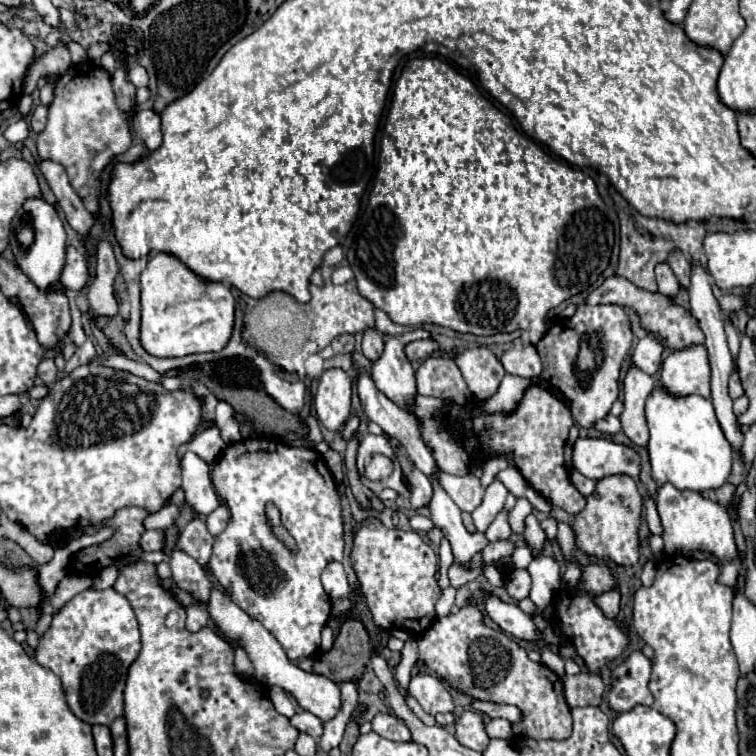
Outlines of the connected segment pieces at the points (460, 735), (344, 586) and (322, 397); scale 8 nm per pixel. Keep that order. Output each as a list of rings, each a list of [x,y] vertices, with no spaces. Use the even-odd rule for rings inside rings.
[[[463,712],[455,720],[455,736],[463,746],[469,746],[471,750],[485,752],[489,746],[489,736],[485,732],[485,722],[479,712]]]
[[[329,562],[321,574],[321,580],[323,580],[323,588],[331,600],[337,600],[337,598],[343,598],[349,594],[347,576],[345,576],[341,562]]]
[[[339,368],[327,370],[319,378],[315,410],[323,426],[331,432],[339,432],[351,414],[351,386],[353,380]]]

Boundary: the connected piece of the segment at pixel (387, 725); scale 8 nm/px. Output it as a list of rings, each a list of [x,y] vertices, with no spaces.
[[[377,714],[373,720],[373,732],[389,740],[401,740],[401,742],[411,740],[409,728],[405,726],[405,722],[393,714]]]

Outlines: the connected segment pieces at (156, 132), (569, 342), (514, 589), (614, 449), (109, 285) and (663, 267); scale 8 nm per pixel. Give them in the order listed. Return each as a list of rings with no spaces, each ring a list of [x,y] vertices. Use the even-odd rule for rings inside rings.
[[[141,110],[133,116],[135,138],[141,140],[149,152],[161,146],[161,120],[153,110]]]
[[[591,304],[577,306],[573,318],[565,320],[561,326],[551,326],[549,332],[537,342],[535,348],[543,360],[543,380],[561,390],[565,400],[571,404],[571,414],[575,422],[581,428],[593,428],[597,420],[603,420],[609,414],[611,404],[619,398],[621,364],[627,358],[631,344],[633,344],[633,332],[623,306],[591,306]]]
[[[513,570],[505,588],[517,600],[527,598],[529,590],[531,590],[531,576],[529,576],[529,572],[527,570]]]
[[[579,438],[573,444],[573,468],[591,480],[613,474],[639,476],[639,456],[623,444],[605,438]]]
[[[101,240],[97,246],[97,268],[95,278],[89,288],[89,316],[115,316],[119,312],[115,300],[115,276],[117,276],[117,262],[109,242]]]
[[[665,262],[657,264],[655,276],[657,276],[657,284],[659,284],[659,292],[661,292],[661,294],[667,294],[667,296],[673,298],[673,296],[679,292],[677,278],[673,276],[673,270],[669,268],[669,264],[665,264]]]

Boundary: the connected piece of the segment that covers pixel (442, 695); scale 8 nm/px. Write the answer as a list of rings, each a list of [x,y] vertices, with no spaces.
[[[417,674],[409,682],[409,692],[417,698],[421,708],[435,716],[439,712],[451,712],[453,710],[453,700],[451,694],[443,688],[441,680],[431,676],[431,674]]]

